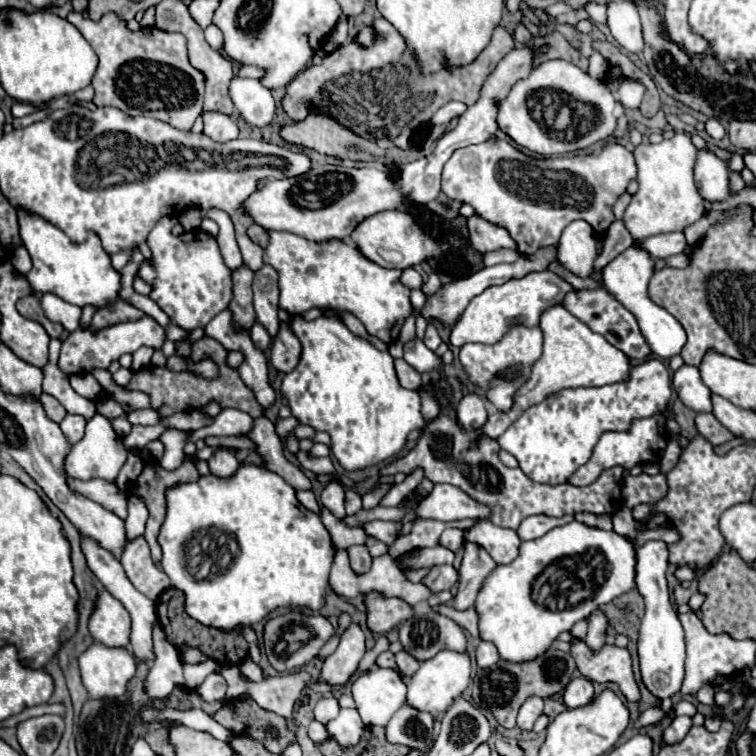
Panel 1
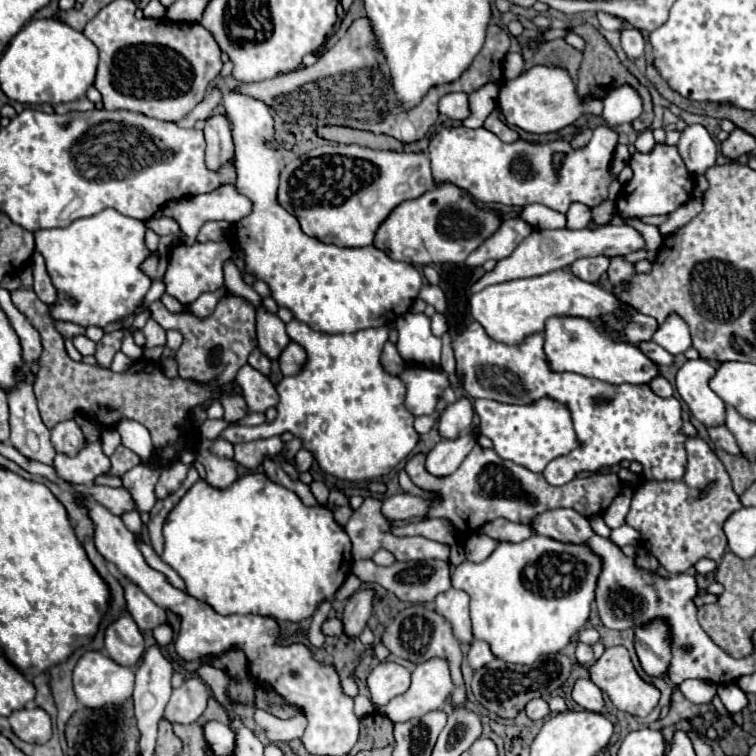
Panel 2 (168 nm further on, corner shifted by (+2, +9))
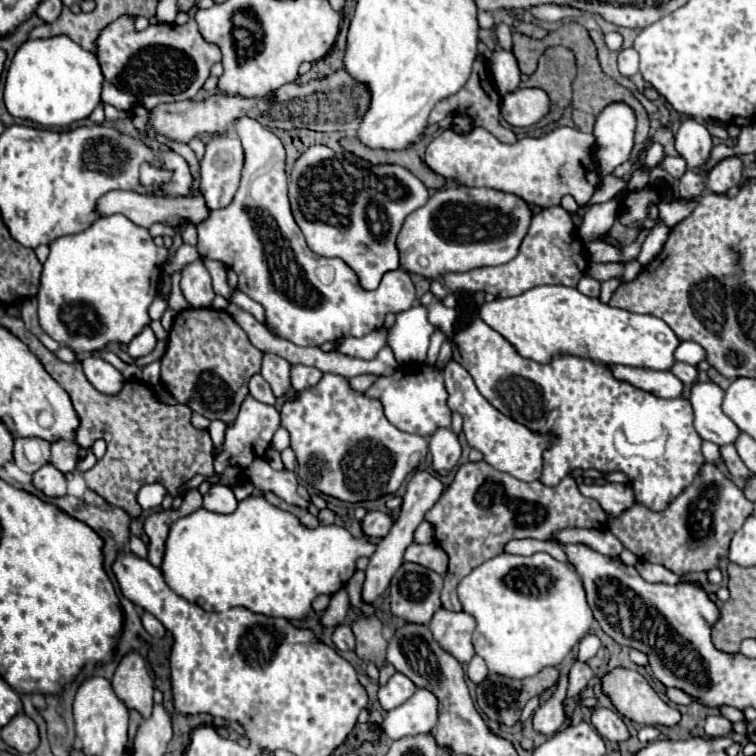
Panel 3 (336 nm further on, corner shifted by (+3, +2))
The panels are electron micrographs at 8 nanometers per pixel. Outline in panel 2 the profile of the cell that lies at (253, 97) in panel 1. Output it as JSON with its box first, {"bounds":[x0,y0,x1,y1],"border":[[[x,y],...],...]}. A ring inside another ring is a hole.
{"bounds":[223,90,423,334],"border":[[[227,90],[223,94],[223,106],[227,110],[227,118],[233,124],[235,166],[237,166],[235,186],[253,202],[253,212],[247,218],[239,220],[233,228],[235,242],[245,250],[245,272],[253,272],[259,280],[265,280],[279,306],[289,308],[297,320],[309,324],[313,330],[319,332],[339,334],[393,324],[401,314],[409,312],[423,284],[423,278],[413,268],[413,264],[391,260],[383,250],[377,250],[375,246],[341,248],[307,236],[301,230],[297,218],[277,204],[279,172],[285,166],[285,154],[281,150],[271,148],[273,116],[269,106],[265,106],[265,102],[257,102],[257,98],[249,98],[249,94],[237,94],[237,90]]]}

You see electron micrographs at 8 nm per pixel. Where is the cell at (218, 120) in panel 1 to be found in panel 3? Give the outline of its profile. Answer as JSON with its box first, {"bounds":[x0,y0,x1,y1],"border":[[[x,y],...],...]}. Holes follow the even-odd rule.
{"bounds":[200,135,244,209],"border":[[[216,135],[206,143],[200,193],[208,209],[230,205],[244,167],[244,151],[236,135]]]}

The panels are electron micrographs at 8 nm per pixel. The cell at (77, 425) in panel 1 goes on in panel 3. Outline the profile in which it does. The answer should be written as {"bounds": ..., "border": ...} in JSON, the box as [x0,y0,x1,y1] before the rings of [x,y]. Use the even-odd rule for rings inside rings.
{"bounds":[50,441,78,475],"border":[[[56,441],[52,445],[52,459],[50,463],[64,475],[72,473],[78,463],[78,447],[68,441]]]}

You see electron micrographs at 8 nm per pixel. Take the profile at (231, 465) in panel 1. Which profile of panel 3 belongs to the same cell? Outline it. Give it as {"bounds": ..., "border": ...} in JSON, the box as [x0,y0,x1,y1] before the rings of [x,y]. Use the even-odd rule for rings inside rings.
{"bounds":[204,485,236,513],"border":[[[214,485],[206,495],[204,495],[204,509],[212,511],[212,513],[234,513],[236,511],[236,497],[232,493],[230,487],[226,485]]]}

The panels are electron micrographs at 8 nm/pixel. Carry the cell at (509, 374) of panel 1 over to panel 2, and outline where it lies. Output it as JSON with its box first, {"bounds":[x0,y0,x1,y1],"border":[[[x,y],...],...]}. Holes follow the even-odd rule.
{"bounds":[453,322,687,486],"border":[[[473,322],[463,334],[453,340],[455,360],[457,360],[457,378],[463,384],[463,390],[469,398],[489,398],[505,404],[527,404],[539,400],[543,396],[551,396],[563,402],[573,416],[573,424],[577,430],[577,438],[583,442],[581,448],[571,450],[567,456],[553,460],[545,470],[543,476],[553,486],[563,486],[571,482],[581,472],[599,472],[601,468],[609,468],[621,460],[637,460],[643,464],[643,478],[645,480],[679,480],[685,472],[687,456],[685,456],[685,436],[681,432],[681,404],[677,398],[659,398],[655,396],[649,386],[633,386],[633,384],[607,384],[595,378],[585,378],[581,374],[571,372],[551,372],[543,354],[543,336],[529,334],[525,342],[517,346],[509,346],[489,338],[481,324]],[[593,398],[605,398],[607,404],[595,404]]]}

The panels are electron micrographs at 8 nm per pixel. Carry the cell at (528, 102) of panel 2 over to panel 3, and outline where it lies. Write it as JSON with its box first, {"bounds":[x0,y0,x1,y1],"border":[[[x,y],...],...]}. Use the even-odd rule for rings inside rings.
{"bounds":[500,89,550,127],"border":[[[518,89],[502,97],[500,109],[510,125],[530,127],[550,111],[550,101],[542,89]]]}

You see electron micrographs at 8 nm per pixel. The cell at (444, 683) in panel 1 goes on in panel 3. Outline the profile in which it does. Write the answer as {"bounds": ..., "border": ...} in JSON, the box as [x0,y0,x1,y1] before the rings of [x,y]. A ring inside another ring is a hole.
{"bounds":[382,689,438,741],"border":[[[418,689],[404,705],[388,711],[382,731],[392,741],[430,733],[438,719],[438,699],[428,689]]]}

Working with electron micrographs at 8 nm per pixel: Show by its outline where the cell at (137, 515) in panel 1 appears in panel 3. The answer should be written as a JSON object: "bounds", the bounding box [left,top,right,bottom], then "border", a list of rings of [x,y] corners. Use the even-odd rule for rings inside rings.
{"bounds":[32,465,66,497],"border":[[[44,465],[32,475],[32,483],[38,491],[42,491],[48,497],[62,497],[66,495],[66,477],[54,469],[54,465]]]}

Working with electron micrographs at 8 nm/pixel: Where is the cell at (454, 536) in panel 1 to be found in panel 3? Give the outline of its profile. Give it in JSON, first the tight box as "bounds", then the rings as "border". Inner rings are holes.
{"bounds":[162,495,376,619],"border":[[[252,495],[238,503],[238,509],[230,515],[198,509],[188,517],[178,519],[170,527],[166,541],[166,553],[162,561],[162,573],[168,587],[186,601],[200,605],[204,611],[222,613],[232,607],[244,605],[254,613],[268,617],[302,619],[312,611],[312,601],[318,595],[334,595],[354,575],[356,559],[374,553],[376,545],[368,539],[356,539],[338,525],[320,525],[316,529],[304,527],[292,513],[272,507],[262,495]]]}

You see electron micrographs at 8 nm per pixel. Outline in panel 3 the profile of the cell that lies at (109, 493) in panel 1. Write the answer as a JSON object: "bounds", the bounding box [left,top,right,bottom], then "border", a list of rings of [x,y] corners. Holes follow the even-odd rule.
{"bounds":[14,439,50,475],"border":[[[14,439],[14,463],[32,475],[50,463],[50,443],[44,439]]]}

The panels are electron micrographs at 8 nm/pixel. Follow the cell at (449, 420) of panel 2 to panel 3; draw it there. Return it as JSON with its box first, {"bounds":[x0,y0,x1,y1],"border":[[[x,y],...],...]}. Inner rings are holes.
{"bounds":[430,429,460,477],"border":[[[438,429],[430,437],[430,455],[432,469],[438,477],[450,475],[460,459],[460,443],[458,435],[452,429]]]}

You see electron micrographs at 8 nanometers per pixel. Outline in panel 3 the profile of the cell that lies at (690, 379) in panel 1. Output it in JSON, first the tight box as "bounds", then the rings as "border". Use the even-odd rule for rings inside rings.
{"bounds":[690,383,740,445],"border":[[[696,383],[690,393],[694,407],[694,429],[704,441],[716,445],[730,445],[740,435],[736,423],[722,411],[724,391],[716,383]]]}

